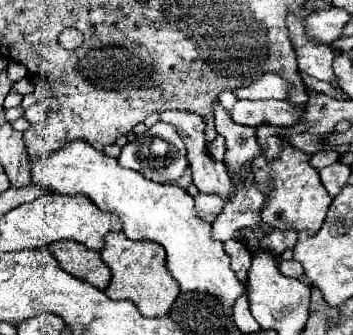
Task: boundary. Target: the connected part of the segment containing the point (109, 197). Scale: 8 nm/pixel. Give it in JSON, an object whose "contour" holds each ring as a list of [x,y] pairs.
{"contour":[[[75,141],[53,153],[49,159],[31,159],[35,183],[49,187],[53,193],[87,195],[101,211],[117,213],[123,221],[123,233],[133,239],[151,239],[163,245],[167,253],[167,269],[177,279],[181,291],[203,291],[221,299],[231,313],[235,299],[247,293],[231,271],[223,243],[211,239],[211,225],[203,221],[195,209],[193,197],[179,185],[155,183],[133,169],[119,167],[117,159],[91,149],[89,143]]]}

